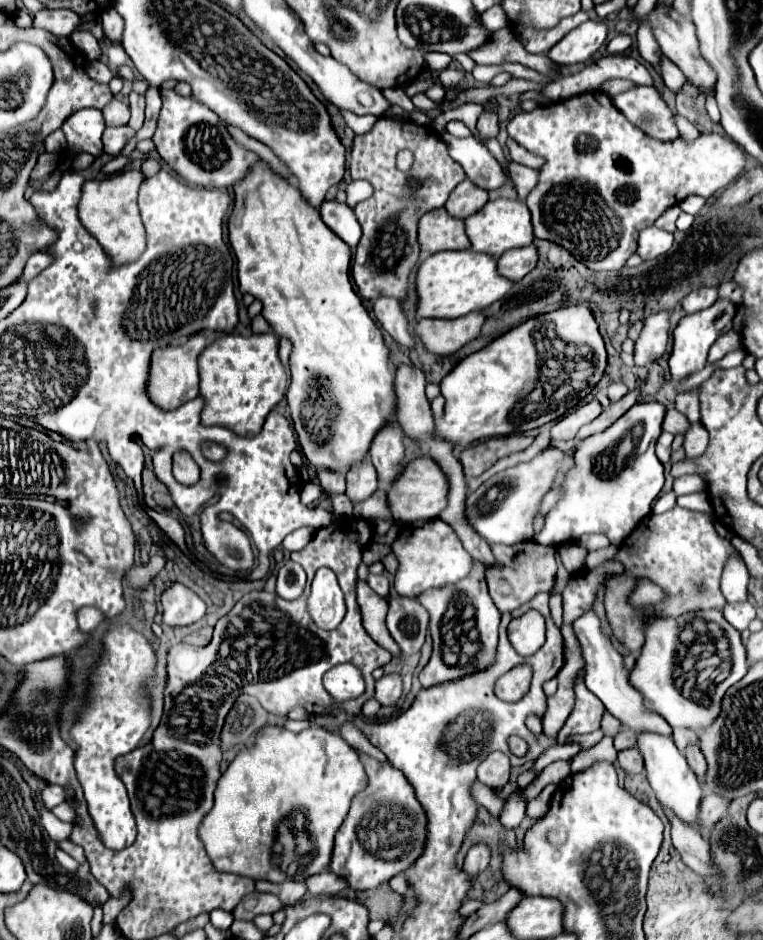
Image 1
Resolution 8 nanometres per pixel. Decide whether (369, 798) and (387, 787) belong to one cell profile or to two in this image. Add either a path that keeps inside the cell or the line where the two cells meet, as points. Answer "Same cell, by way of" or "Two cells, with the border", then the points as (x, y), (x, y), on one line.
Same cell, by way of (380, 794)

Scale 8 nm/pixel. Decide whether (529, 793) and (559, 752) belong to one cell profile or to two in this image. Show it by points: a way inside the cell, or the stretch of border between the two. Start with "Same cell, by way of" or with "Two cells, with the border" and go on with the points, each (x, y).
Two cells, with the border (539, 772), (542, 772), (548, 765), (551, 765), (552, 763), (560, 762), (561, 760), (569, 761)

